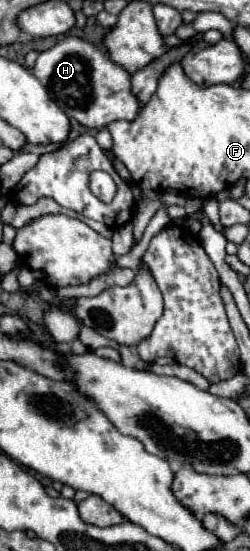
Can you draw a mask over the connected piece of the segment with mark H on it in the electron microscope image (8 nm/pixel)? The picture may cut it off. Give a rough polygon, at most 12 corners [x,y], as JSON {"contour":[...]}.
{"contour":[[69,35],[33,75],[83,127],[133,121],[131,75]]}

